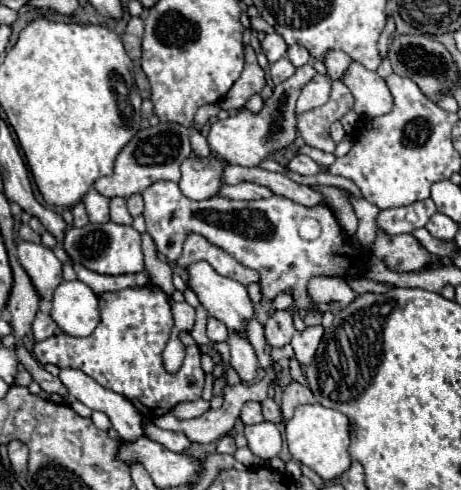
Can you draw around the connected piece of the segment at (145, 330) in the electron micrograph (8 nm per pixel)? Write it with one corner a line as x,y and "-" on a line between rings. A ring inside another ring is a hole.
146,284
140,288
124,288
118,292
106,292
100,296
100,324
96,330
86,338
72,338
66,334
56,334
50,340
44,340
42,344
34,344
34,356
42,364
54,364
58,368
76,368
82,370
86,376
94,378
100,386
118,392
126,396
144,418
158,418
166,412
170,412
176,404
198,400
204,388
204,370
200,368
200,350
194,338
188,332
180,332
180,340
186,346
186,358
178,374
168,374
162,366
162,350
170,338
170,330
174,326
174,318
170,312
168,296
154,284

